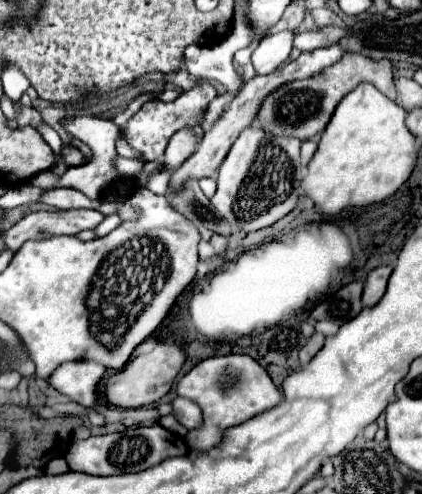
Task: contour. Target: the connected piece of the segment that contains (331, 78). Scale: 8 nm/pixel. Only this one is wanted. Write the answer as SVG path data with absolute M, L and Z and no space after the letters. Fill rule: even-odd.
M345 53L343 59L339 59L335 65L325 67L321 73L309 77L309 79L299 79L299 81L289 81L285 85L281 85L279 89L275 89L273 93L269 93L261 107L257 117L253 119L251 127L255 129L263 129L271 135L279 135L279 137L295 137L299 141L307 141L313 135L321 133L337 103L349 93L353 91L359 83L373 83L383 95L395 99L395 85L393 85L393 73L391 73L391 61L389 59L381 59L375 61L371 57L365 57L361 53ZM263 111L265 111L265 121L263 121Z

